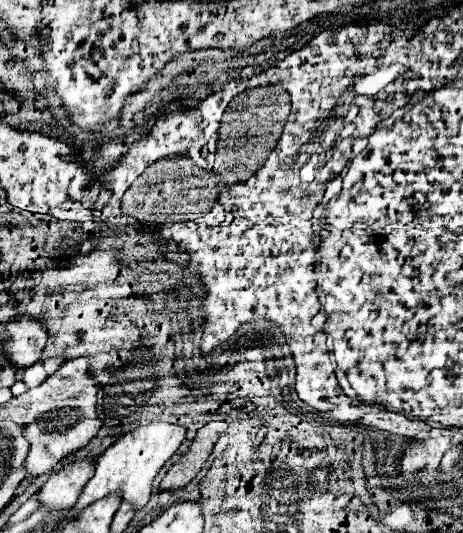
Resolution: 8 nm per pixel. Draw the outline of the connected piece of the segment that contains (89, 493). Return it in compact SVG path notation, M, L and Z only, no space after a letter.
M147 424L141 426L125 436L121 436L115 444L111 444L99 458L95 466L93 478L87 482L87 486L81 492L81 498L69 512L71 516L77 516L87 508L89 504L113 494L121 492L121 500L133 504L135 508L143 508L151 494L151 482L161 470L161 466L175 454L179 444L185 440L185 428L175 424Z

